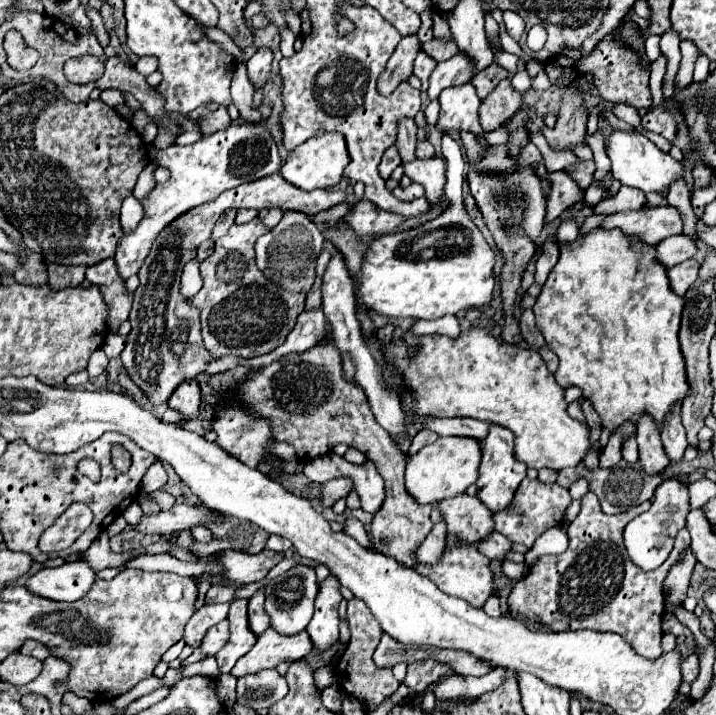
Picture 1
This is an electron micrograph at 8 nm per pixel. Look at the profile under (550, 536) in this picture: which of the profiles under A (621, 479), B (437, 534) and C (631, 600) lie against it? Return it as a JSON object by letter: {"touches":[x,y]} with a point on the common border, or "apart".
{"A":"apart","B":"apart","C":{"touches":[554,554]}}

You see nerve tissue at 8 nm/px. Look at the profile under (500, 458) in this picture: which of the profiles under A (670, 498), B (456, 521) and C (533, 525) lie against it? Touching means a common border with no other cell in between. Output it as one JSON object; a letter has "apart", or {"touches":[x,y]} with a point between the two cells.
{"A":"apart","B":{"touches":[484,503]},"C":{"touches":[512,497]}}

